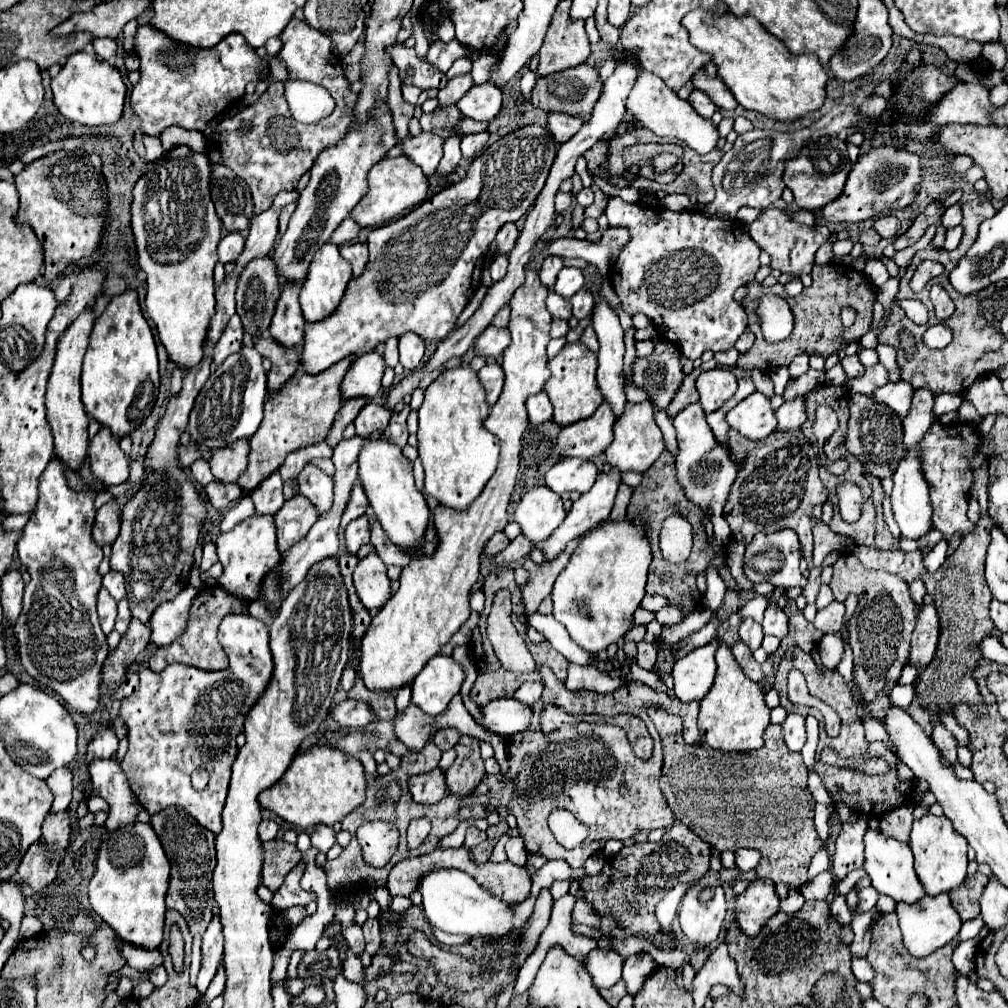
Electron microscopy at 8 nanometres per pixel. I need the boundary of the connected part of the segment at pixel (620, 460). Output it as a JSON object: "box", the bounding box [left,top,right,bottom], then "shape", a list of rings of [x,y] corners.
{"box":[605,402,665,472],"shape":[[[627,402],[623,414],[617,418],[617,422],[613,424],[613,442],[609,444],[609,448],[605,450],[607,462],[615,468],[619,468],[621,472],[645,472],[657,458],[659,454],[665,450],[663,446],[663,436],[659,426],[655,424],[653,418],[653,408],[649,402]]]}

